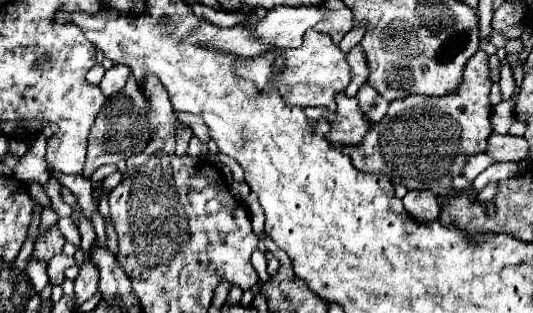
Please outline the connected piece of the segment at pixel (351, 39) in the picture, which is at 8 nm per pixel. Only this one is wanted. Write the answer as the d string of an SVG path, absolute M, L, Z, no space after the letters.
M352 28L352 30L342 38L340 50L342 50L344 54L348 54L348 52L362 40L362 36L364 36L364 30L362 30L362 28Z

